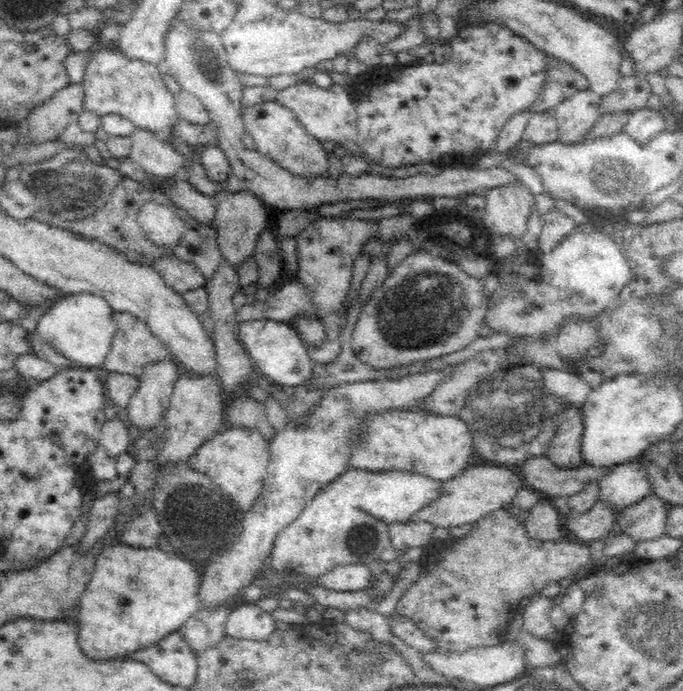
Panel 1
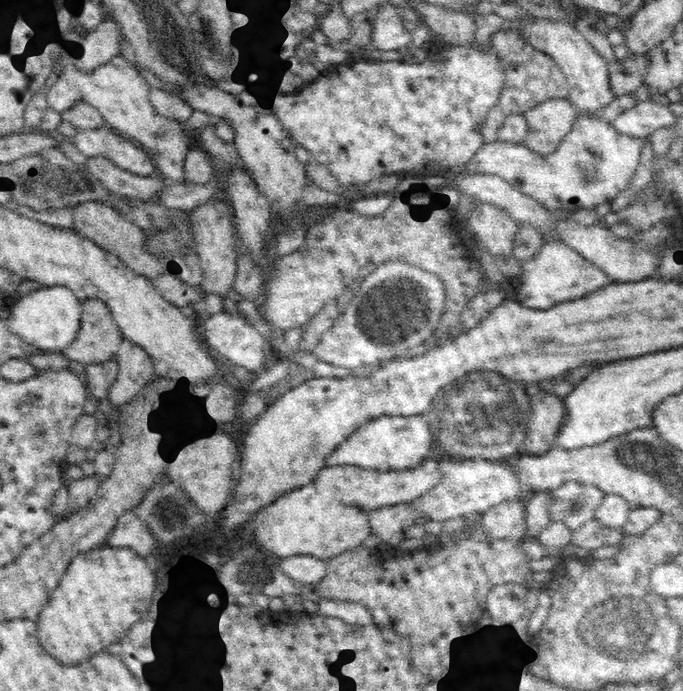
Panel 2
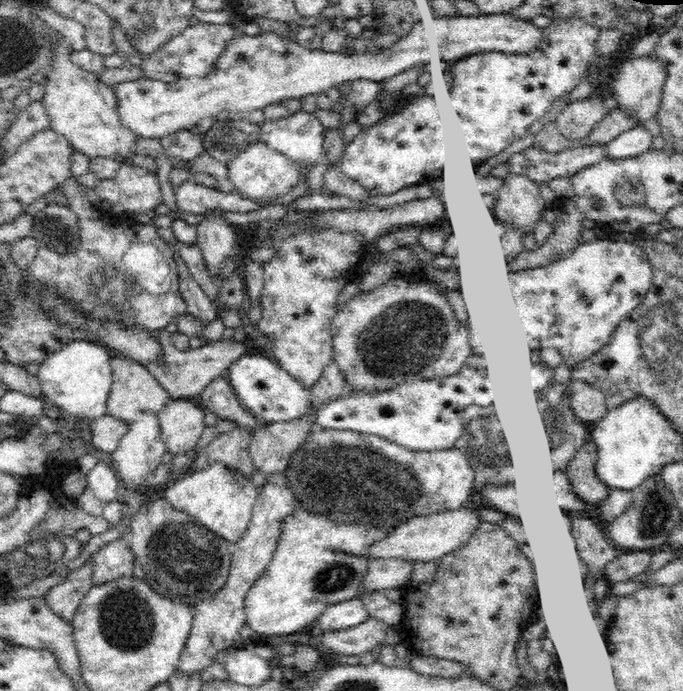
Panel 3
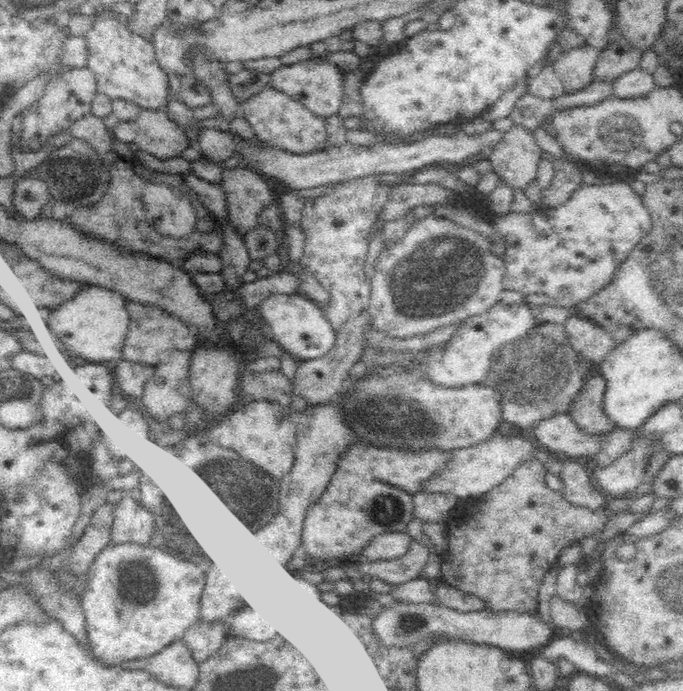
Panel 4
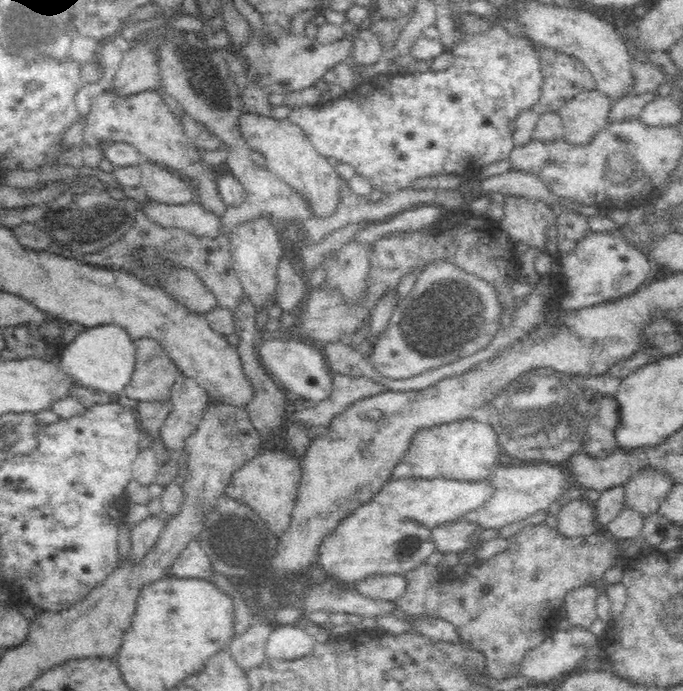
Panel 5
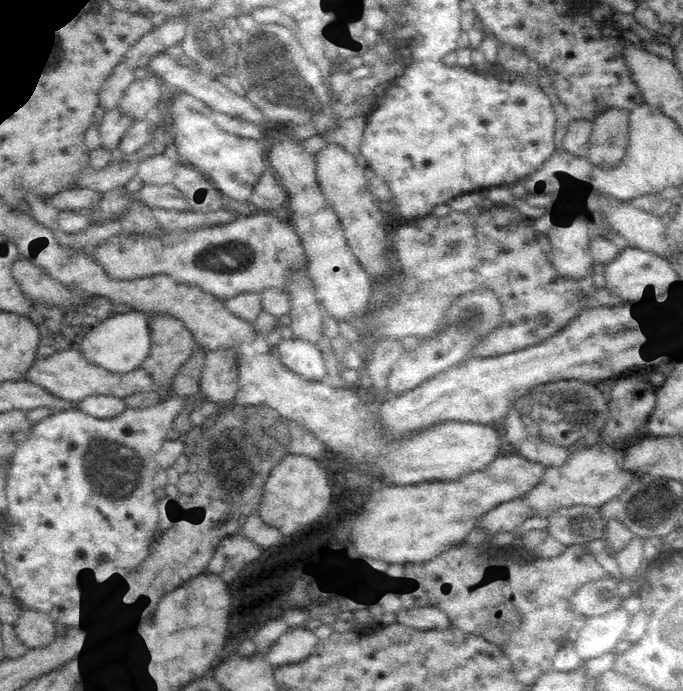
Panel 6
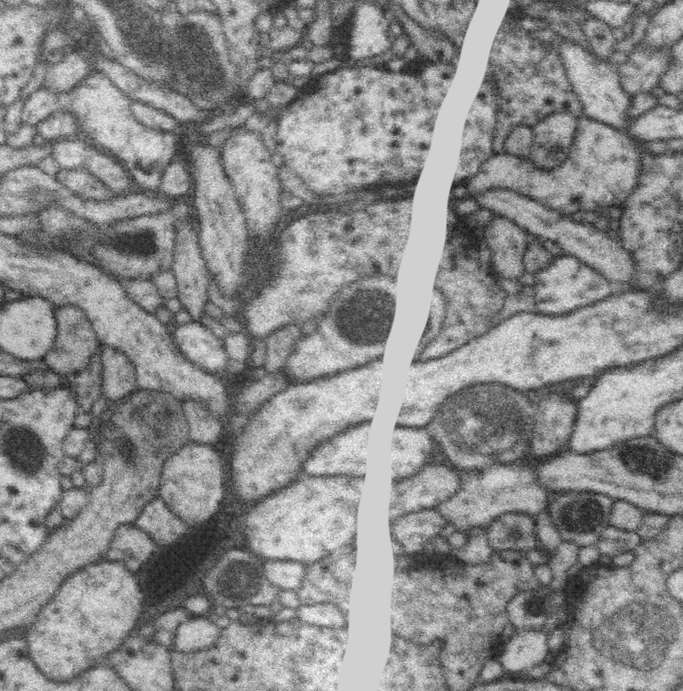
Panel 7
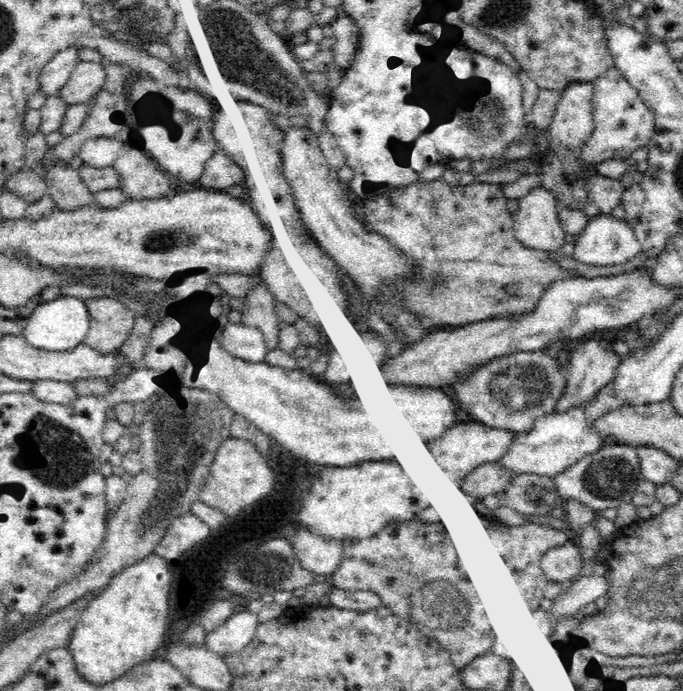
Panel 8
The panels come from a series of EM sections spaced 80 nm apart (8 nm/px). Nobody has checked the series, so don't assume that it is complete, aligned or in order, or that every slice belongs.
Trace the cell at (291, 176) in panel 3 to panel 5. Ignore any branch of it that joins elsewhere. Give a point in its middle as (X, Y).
(288, 154)

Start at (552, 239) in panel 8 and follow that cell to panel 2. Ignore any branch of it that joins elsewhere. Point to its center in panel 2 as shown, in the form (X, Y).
(498, 232)

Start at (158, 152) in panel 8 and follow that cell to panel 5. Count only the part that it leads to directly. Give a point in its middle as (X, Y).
(143, 121)

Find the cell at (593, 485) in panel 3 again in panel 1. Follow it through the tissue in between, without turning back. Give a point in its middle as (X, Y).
(566, 451)

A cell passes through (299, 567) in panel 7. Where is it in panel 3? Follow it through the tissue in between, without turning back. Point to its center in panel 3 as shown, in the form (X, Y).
(341, 616)

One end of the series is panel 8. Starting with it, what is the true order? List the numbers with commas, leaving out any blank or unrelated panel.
8, 6, 7, 2, 5, 1, 4, 3

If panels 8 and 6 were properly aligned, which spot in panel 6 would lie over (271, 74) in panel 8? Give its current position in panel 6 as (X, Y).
(313, 102)

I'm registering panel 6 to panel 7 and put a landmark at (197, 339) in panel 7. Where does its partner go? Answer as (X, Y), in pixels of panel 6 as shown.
(302, 349)

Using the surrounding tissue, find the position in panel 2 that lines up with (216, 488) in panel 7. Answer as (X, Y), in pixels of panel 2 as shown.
(230, 479)

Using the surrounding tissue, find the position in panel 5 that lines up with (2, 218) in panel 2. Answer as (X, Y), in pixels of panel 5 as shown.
(45, 261)

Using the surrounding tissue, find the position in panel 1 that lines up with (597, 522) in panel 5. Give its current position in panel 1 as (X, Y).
(560, 527)

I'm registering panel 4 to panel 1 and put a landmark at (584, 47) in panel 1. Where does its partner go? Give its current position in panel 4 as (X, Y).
(581, 8)

